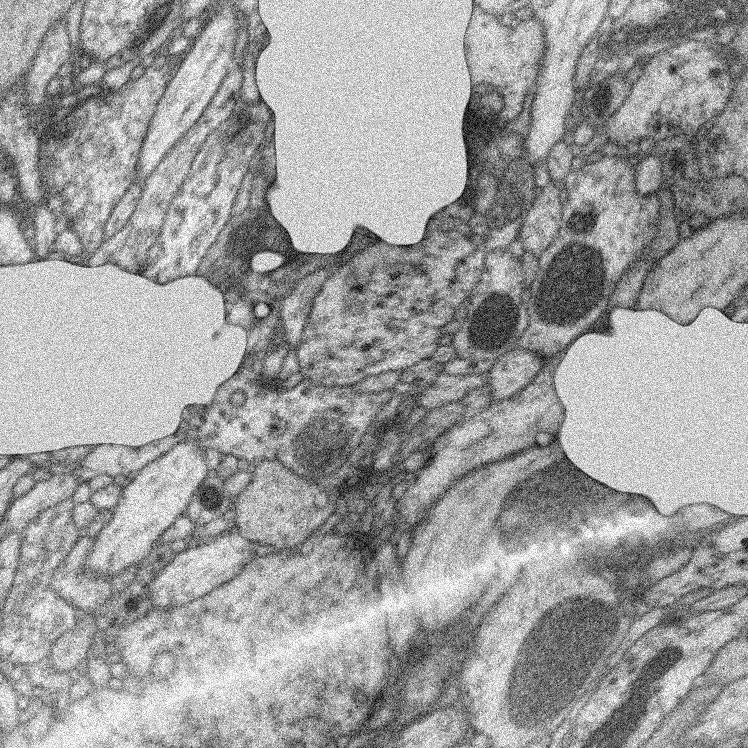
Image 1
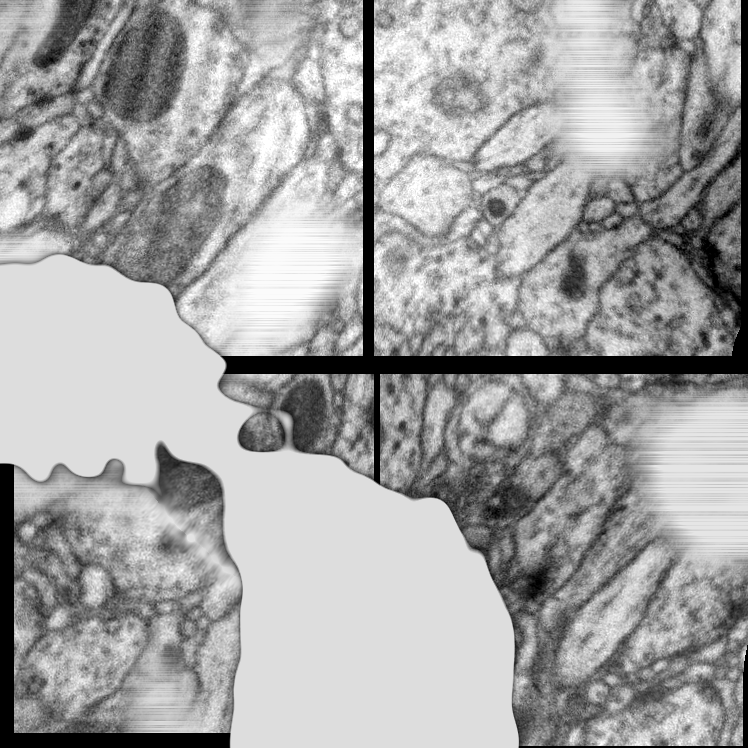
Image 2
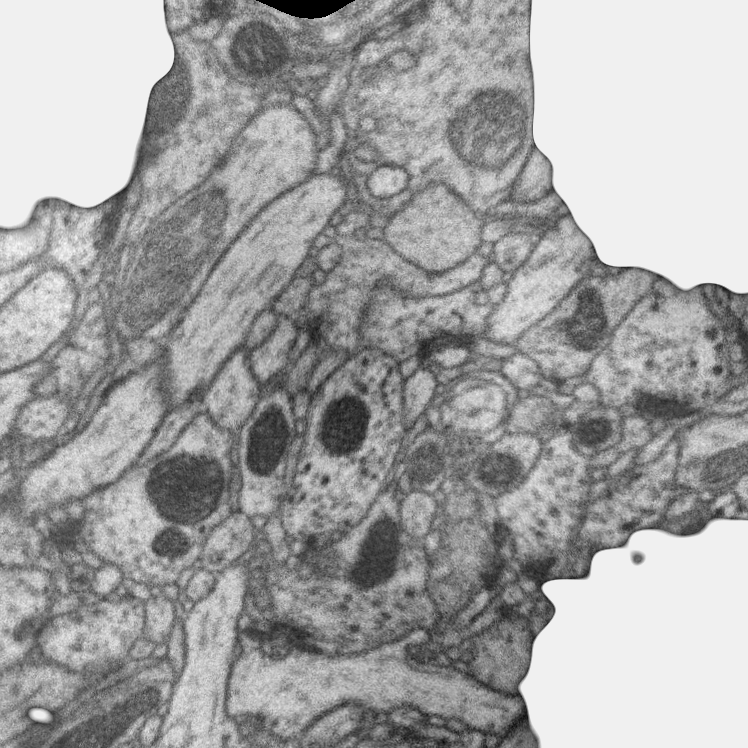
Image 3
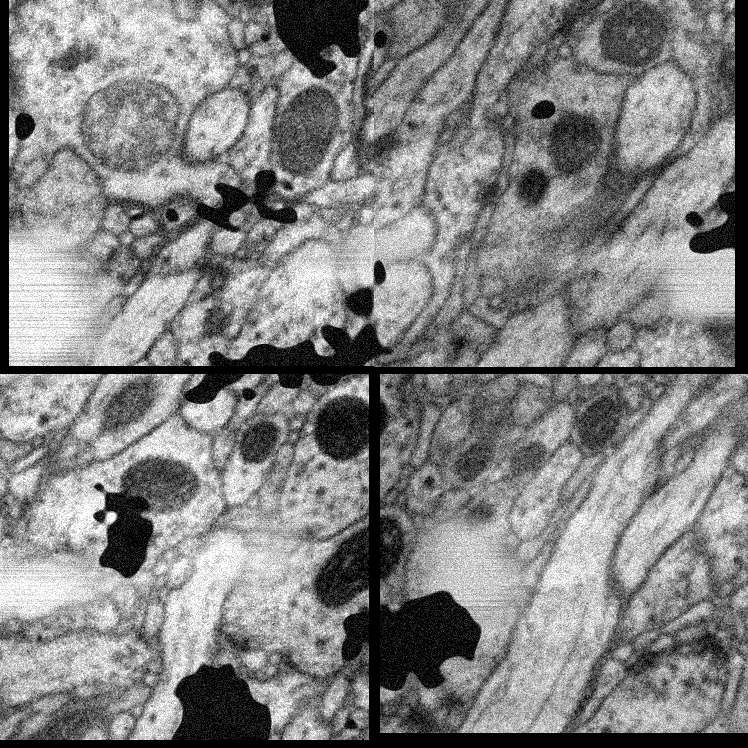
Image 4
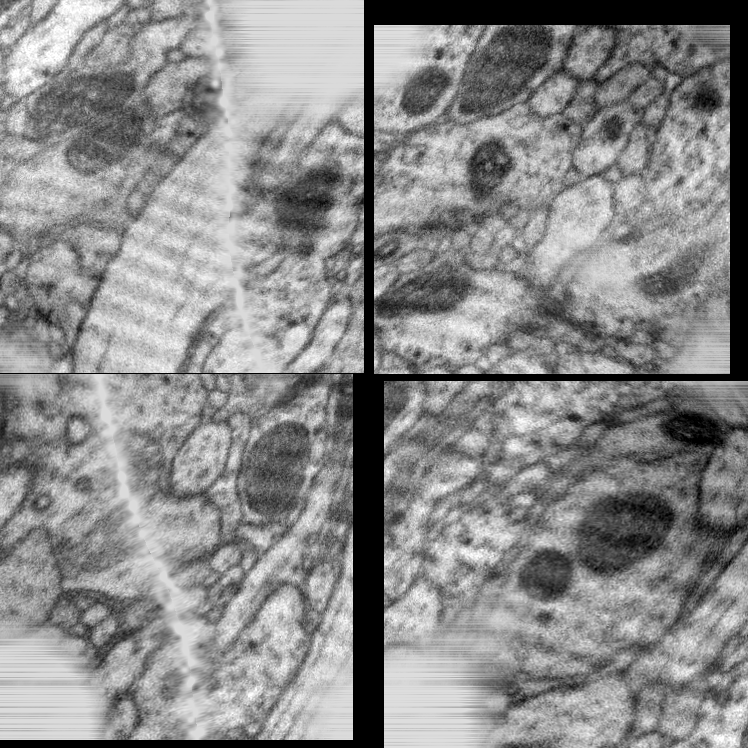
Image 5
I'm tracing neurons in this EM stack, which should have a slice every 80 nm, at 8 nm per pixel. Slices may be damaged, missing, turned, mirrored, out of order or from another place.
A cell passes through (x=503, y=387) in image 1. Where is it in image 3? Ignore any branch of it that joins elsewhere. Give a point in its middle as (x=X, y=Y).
(x=236, y=394)

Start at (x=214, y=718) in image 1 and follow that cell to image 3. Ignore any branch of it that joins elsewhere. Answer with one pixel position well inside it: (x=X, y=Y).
(x=435, y=116)

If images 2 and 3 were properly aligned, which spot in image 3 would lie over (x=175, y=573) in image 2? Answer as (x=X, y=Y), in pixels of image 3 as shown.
(x=169, y=567)

